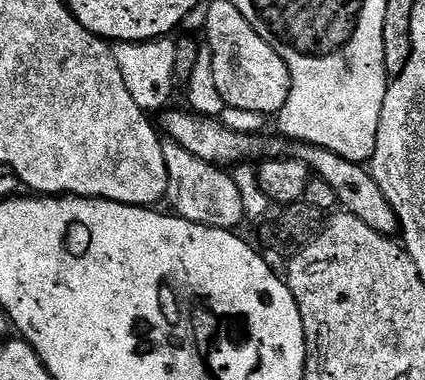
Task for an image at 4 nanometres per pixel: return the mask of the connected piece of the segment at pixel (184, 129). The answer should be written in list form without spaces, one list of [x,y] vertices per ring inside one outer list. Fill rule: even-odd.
[[[168,108],[162,111],[163,126],[161,122],[161,130],[170,141],[185,148],[185,152],[220,168],[238,167],[251,160],[247,158],[255,158],[254,160],[292,158],[305,164],[308,170],[314,172],[321,180],[325,180],[325,184],[329,184],[329,188],[333,188],[336,203],[346,213],[357,216],[357,220],[363,221],[364,224],[369,224],[369,228],[373,228],[373,232],[388,236],[400,233],[399,218],[385,200],[381,188],[377,188],[370,169],[366,165],[350,162],[337,156],[337,152],[329,152],[320,146],[310,146],[308,142],[293,142],[282,136],[263,138],[267,136],[233,132],[233,128],[229,128],[219,118],[200,118],[186,109],[183,110]]]

